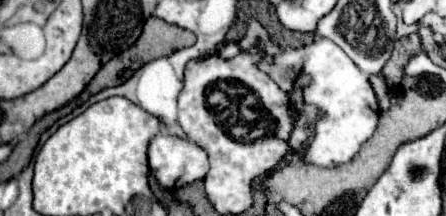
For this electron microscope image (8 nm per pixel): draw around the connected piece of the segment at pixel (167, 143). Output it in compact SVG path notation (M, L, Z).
M171 134L153 136L147 158L151 174L167 190L201 180L209 170L207 152L201 146Z

